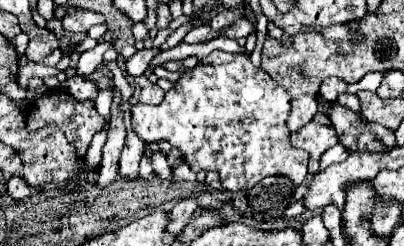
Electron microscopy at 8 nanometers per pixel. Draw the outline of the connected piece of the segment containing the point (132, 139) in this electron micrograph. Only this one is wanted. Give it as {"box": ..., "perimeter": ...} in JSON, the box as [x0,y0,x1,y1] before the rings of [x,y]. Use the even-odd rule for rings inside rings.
{"box":[119,126,145,180],"perimeter":[[[127,126],[127,140],[125,140],[125,148],[121,152],[121,160],[119,160],[119,174],[123,176],[123,180],[137,178],[139,160],[143,156],[143,150],[145,150],[145,142],[139,136],[135,136],[135,132],[131,132]]]}

